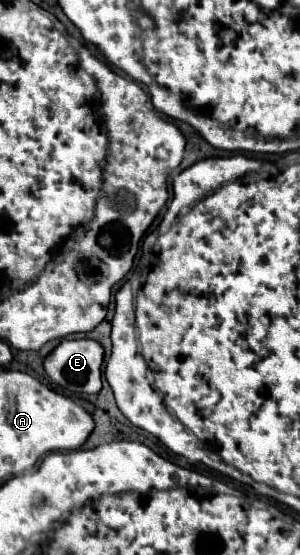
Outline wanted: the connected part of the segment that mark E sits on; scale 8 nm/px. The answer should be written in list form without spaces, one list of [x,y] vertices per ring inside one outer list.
[[[64,339],[44,359],[44,371],[56,385],[60,385],[72,393],[94,395],[102,389],[102,361],[104,361],[104,349],[100,343],[96,343],[92,339]]]

